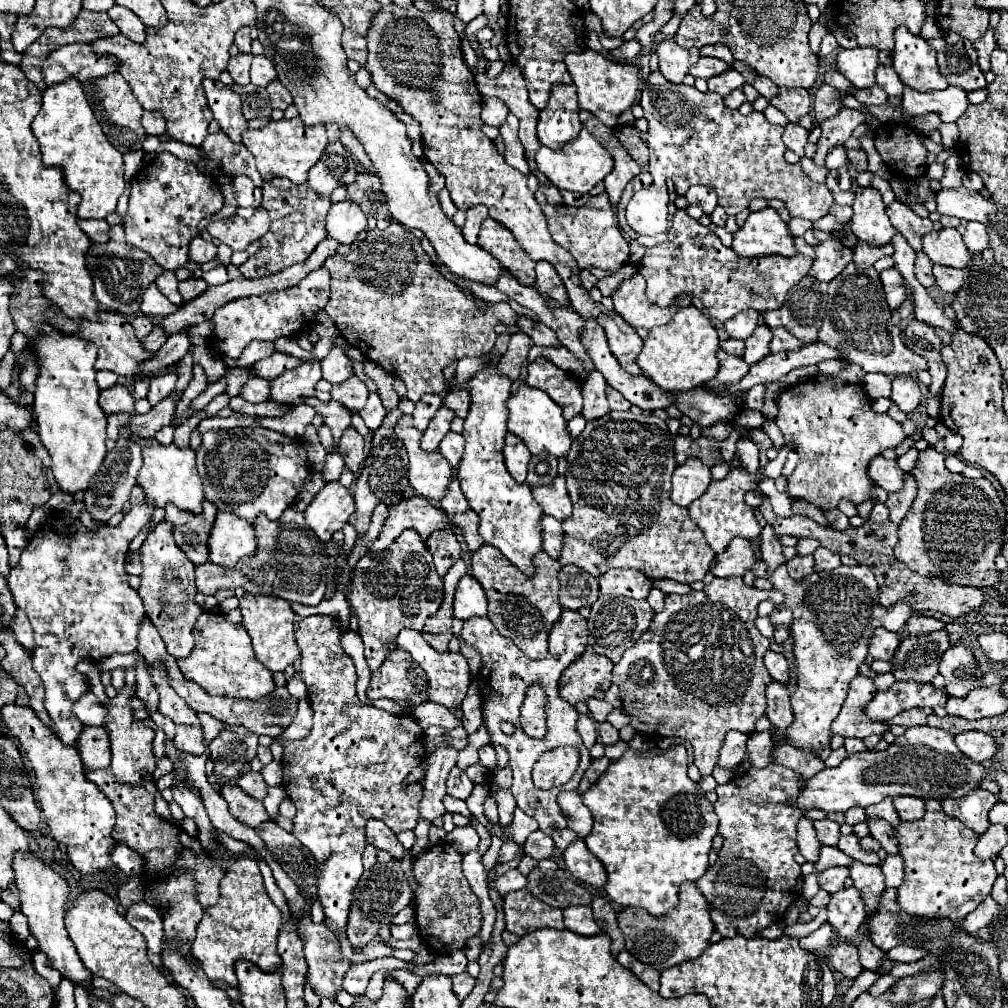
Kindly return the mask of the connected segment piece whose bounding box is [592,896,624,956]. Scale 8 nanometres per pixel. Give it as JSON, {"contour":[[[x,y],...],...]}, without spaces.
{"contour":[[[596,896],[592,900],[592,910],[594,910],[594,920],[600,926],[600,930],[612,938],[610,950],[612,950],[612,956],[616,956],[624,948],[624,936],[616,924],[616,912],[612,904],[604,896]]]}

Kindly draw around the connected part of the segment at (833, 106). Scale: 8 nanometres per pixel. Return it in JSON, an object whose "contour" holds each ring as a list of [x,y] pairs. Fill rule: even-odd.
{"contour":[[[822,84],[820,88],[818,88],[818,92],[814,94],[814,116],[816,116],[816,122],[818,124],[822,124],[826,118],[830,118],[830,116],[834,116],[840,108],[842,108],[842,104],[840,104],[840,98],[842,98],[844,94],[840,94],[840,92],[836,92],[832,86],[828,86],[828,84]]]}

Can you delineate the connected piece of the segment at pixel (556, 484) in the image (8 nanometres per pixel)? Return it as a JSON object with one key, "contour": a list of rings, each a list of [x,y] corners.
{"contour":[[[556,476],[554,482],[548,486],[534,486],[532,496],[538,500],[544,514],[554,516],[556,520],[564,520],[572,514],[572,502],[566,490],[564,476]]]}

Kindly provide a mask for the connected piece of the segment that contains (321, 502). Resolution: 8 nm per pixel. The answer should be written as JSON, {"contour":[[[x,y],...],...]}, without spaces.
{"contour":[[[328,482],[306,508],[304,516],[314,534],[328,542],[336,530],[342,530],[350,514],[356,510],[354,498],[340,482]]]}

